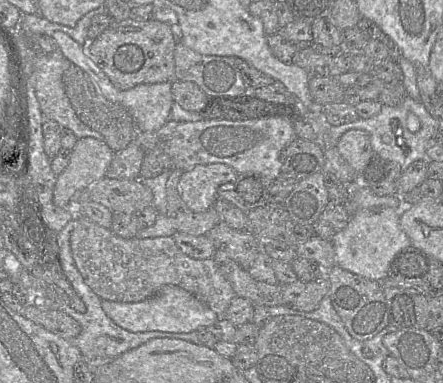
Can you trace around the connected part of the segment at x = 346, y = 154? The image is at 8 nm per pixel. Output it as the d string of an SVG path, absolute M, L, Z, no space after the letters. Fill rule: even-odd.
M350 129L346 131L340 137L336 148L358 177L361 177L373 158L369 134L363 130Z

